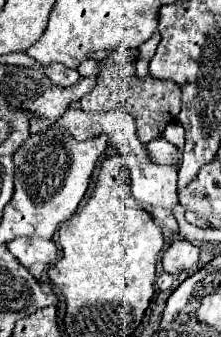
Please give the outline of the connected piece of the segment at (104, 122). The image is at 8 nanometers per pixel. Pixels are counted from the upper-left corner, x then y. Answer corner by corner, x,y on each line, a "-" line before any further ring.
67,108
65,114
53,122
53,128
63,128
67,134
71,134
79,142
89,140
89,138
97,138
99,134
105,134
109,138
111,146
117,152
121,152
127,160
127,166
131,170
131,180
133,180
131,190
133,190
133,196
137,202
153,204
153,206
161,206
161,208
171,208
177,202
177,168
155,164
151,160
149,150
137,138
137,124
129,112
121,112
121,110
85,112
85,110

